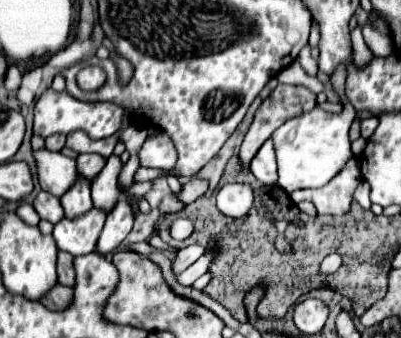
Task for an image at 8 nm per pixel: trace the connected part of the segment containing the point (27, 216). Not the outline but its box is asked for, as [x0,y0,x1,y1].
[16,203,40,225]

